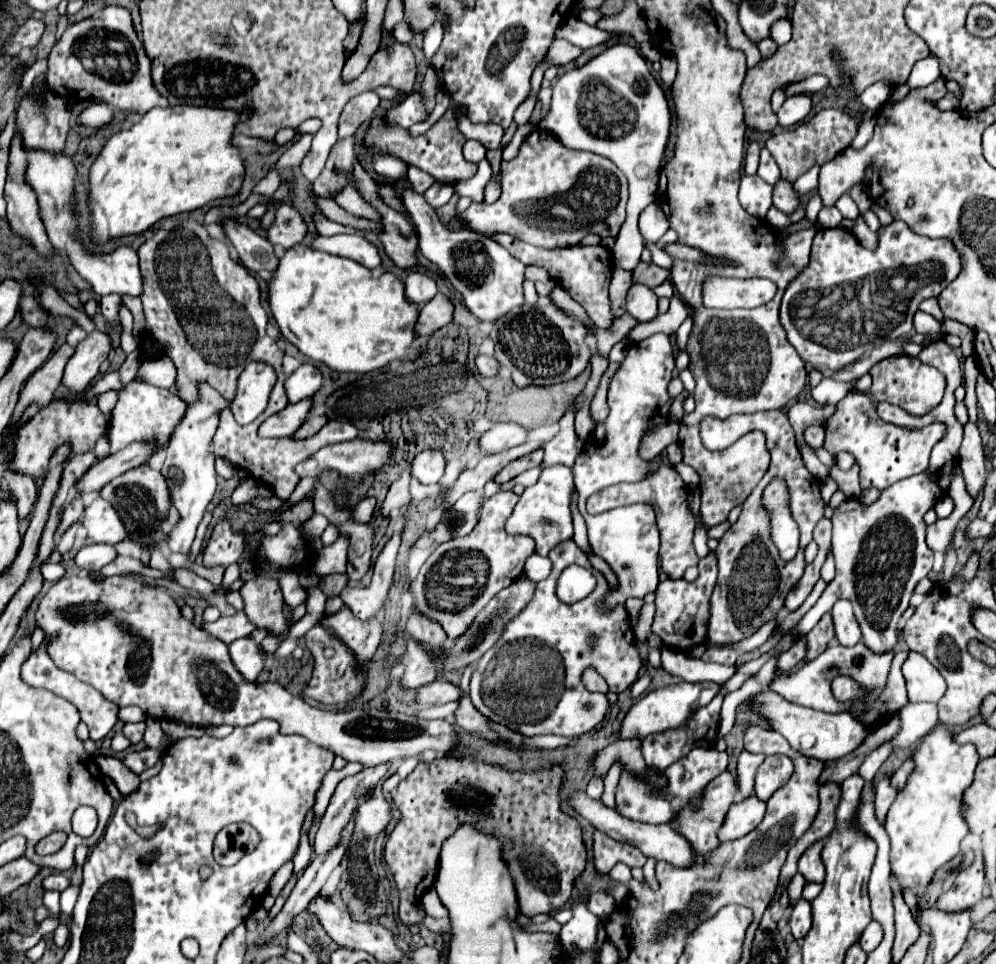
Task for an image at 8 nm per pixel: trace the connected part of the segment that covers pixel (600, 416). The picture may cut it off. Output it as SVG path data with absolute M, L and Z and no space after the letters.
M610 363L610 365L608 365L608 369L604 371L604 375L602 375L602 379L600 379L600 385L598 385L598 389L596 389L596 395L594 395L594 399L592 399L590 411L592 411L592 417L594 417L596 423L604 421L606 415L608 415L608 405L606 405L608 383L610 383L612 375L618 371L618 367L620 367L620 363Z

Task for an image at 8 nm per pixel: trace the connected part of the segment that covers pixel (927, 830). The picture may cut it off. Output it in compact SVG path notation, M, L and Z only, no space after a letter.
M936 725L926 735L912 759L916 767L886 815L886 831L892 841L890 865L900 883L900 893L910 891L916 899L924 899L936 871L958 855L960 841L968 835L960 805L964 791L974 781L974 769L980 759L972 743L956 745L942 725Z

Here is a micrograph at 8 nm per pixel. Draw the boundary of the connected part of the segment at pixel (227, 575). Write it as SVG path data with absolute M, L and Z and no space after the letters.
M237 563L229 565L224 573L222 580L222 588L219 592L224 592L224 589L229 587L234 581L240 578L240 569Z

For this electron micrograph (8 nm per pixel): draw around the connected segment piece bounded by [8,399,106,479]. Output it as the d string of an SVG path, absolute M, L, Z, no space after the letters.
M54 399L50 405L42 407L30 421L18 427L14 437L12 459L8 459L8 467L12 467L12 471L20 471L22 475L36 479L48 471L48 459L52 459L60 443L68 443L72 447L70 455L88 453L94 449L96 439L104 431L104 425L106 419L100 413L98 405L88 401L84 403L80 399Z

